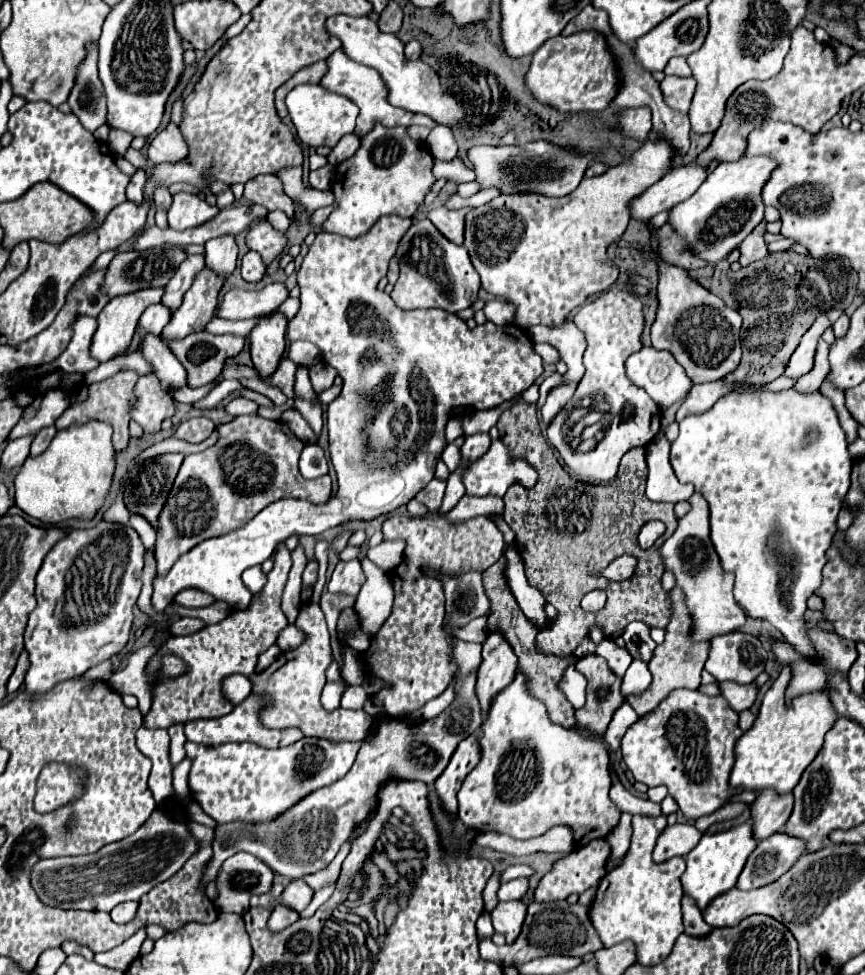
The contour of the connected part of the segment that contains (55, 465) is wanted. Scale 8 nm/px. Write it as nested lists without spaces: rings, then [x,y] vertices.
[[[91,422],[83,426],[71,426],[69,430],[57,432],[49,448],[37,456],[27,456],[19,474],[15,476],[15,506],[27,516],[41,520],[43,524],[59,524],[65,520],[93,520],[103,508],[111,488],[115,472],[115,448],[111,444],[111,426],[103,422]]]

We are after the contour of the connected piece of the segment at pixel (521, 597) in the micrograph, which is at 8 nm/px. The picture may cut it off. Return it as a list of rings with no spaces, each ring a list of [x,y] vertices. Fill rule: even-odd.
[[[507,546],[505,548],[505,556],[507,556],[507,568],[505,568],[505,576],[509,582],[509,588],[513,592],[513,596],[517,598],[519,608],[523,610],[525,618],[531,620],[533,626],[537,626],[541,631],[550,623],[545,614],[545,598],[537,588],[531,588],[527,578],[525,578],[525,570],[523,570],[523,562],[521,556],[515,548]]]

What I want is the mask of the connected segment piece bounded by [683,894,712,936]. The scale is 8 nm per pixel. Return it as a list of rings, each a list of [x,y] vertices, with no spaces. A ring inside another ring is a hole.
[[[683,896],[683,924],[685,924],[685,934],[691,936],[707,936],[712,928],[705,924],[705,920],[701,918],[701,911],[693,902],[691,896]]]

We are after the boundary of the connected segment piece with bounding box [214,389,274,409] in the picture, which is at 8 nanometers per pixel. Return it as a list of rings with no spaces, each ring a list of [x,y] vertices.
[[[242,389],[241,391],[236,391],[233,394],[231,394],[230,396],[228,396],[227,398],[225,398],[225,400],[220,402],[214,408],[215,409],[216,408],[217,409],[224,408],[233,399],[235,399],[237,397],[241,397],[241,396],[245,397],[247,399],[250,399],[252,401],[255,401],[259,406],[267,406],[267,407],[274,406],[274,404],[267,397],[263,396],[262,394],[259,394],[259,393],[249,390],[249,389]]]

